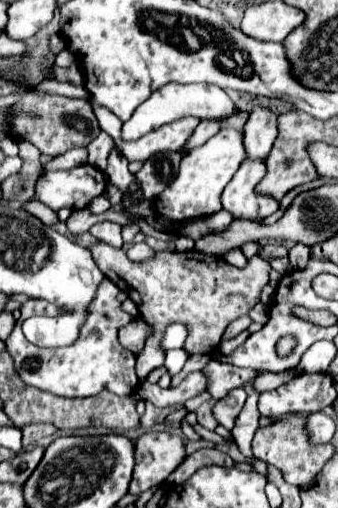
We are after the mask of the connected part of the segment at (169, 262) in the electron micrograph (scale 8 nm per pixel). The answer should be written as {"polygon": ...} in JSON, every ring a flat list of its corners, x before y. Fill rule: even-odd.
{"polygon":[[97,241,95,245,89,247,89,251,93,253,95,263,99,265,99,269,105,273,105,277,109,277,121,291,127,291,127,295,137,303,139,313,143,315,145,321,149,321,155,329,153,337,147,339,145,349,137,355,137,377,143,381,153,369,163,367,163,359,165,359,165,349,161,347,161,339,165,333,165,327,171,323,185,323,189,329,189,337,185,341,185,351,187,353,209,355,219,348,223,331,227,329,227,325,235,319,239,319,241,315,249,313,261,297,261,289,269,283,269,263,255,255,253,259,249,259,249,263,243,269,237,269,233,265,229,265,223,257,215,257,215,255,203,255,199,251,159,251,155,253,155,257,145,259,145,261,131,261,125,253,125,249,115,249,103,241]]}

